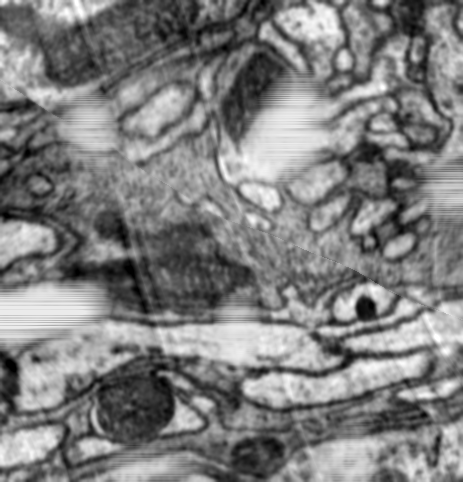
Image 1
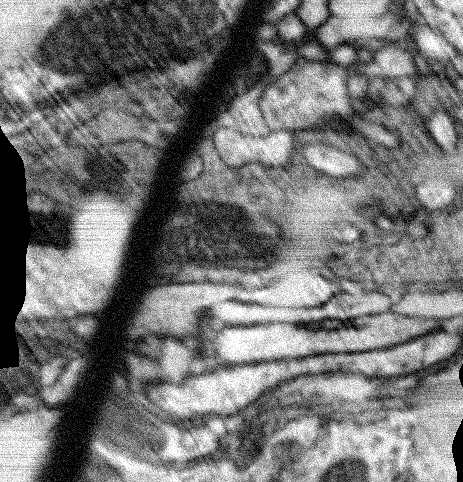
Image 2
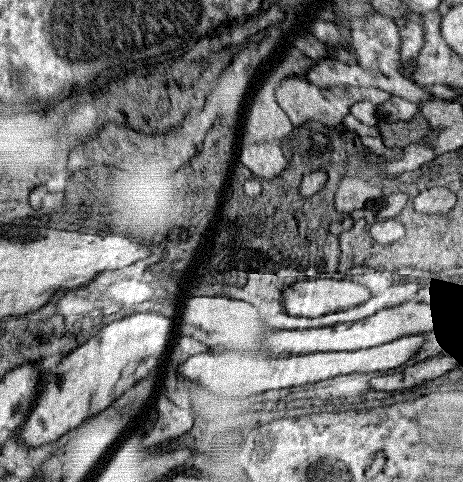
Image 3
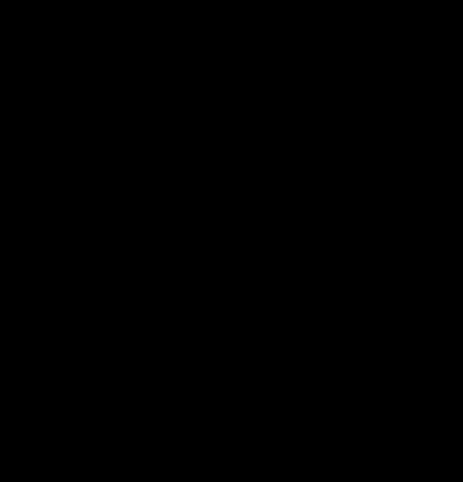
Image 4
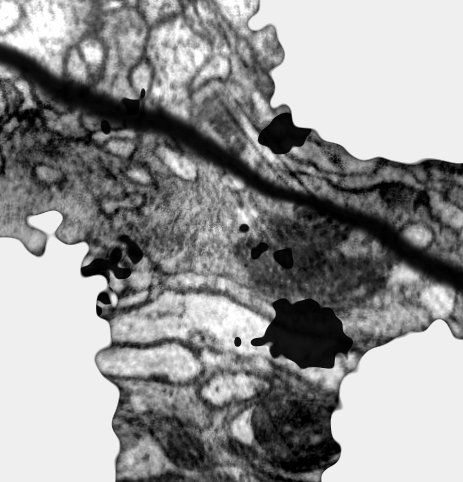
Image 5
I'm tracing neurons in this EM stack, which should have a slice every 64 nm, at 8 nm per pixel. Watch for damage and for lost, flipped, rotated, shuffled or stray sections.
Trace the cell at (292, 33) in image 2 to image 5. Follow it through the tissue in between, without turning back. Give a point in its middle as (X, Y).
(141, 73)

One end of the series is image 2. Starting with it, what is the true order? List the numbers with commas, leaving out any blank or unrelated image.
2, 3, 1, 5

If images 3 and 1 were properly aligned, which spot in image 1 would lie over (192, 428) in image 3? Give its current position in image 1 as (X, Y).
(208, 427)

